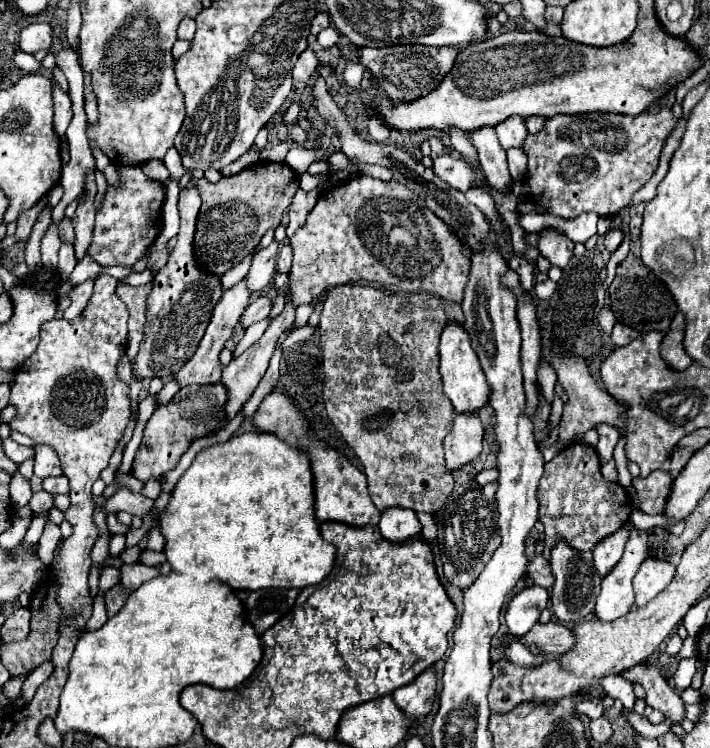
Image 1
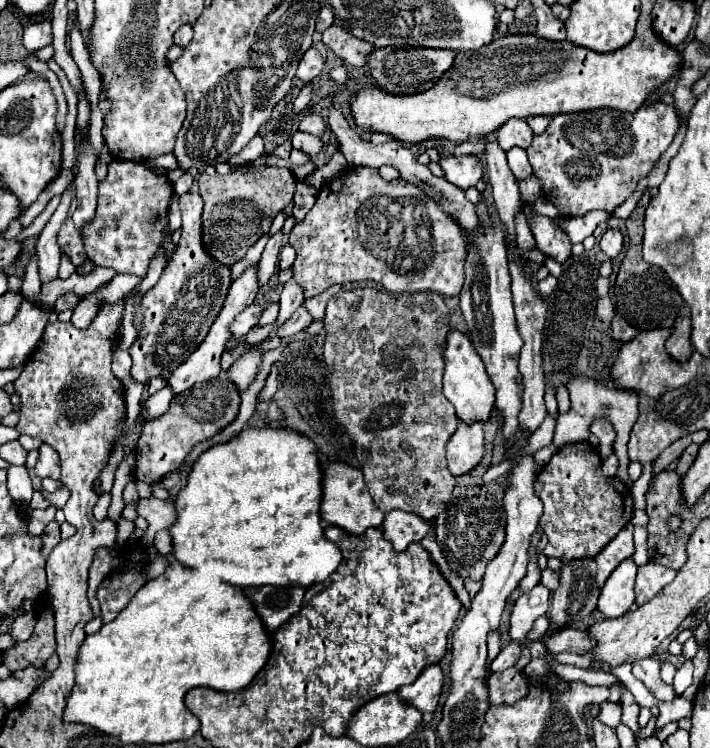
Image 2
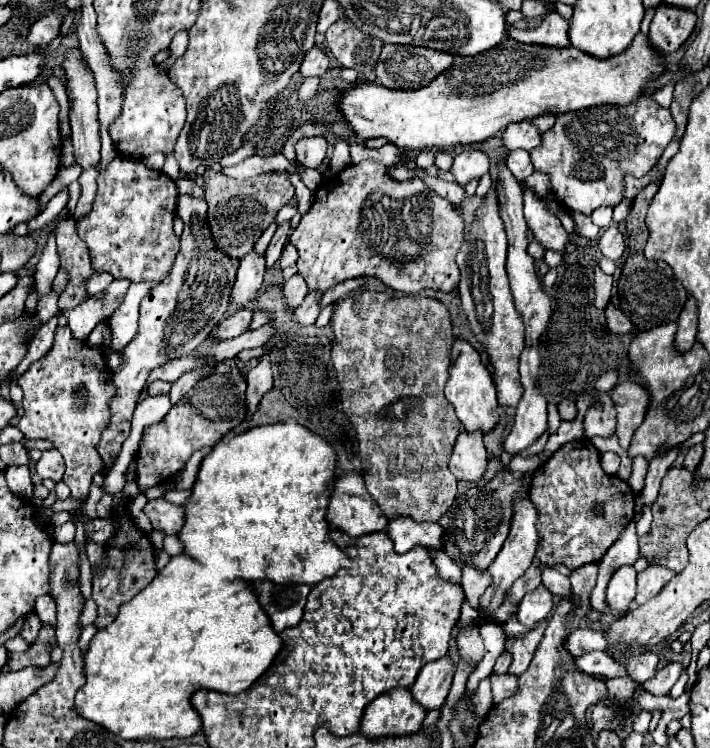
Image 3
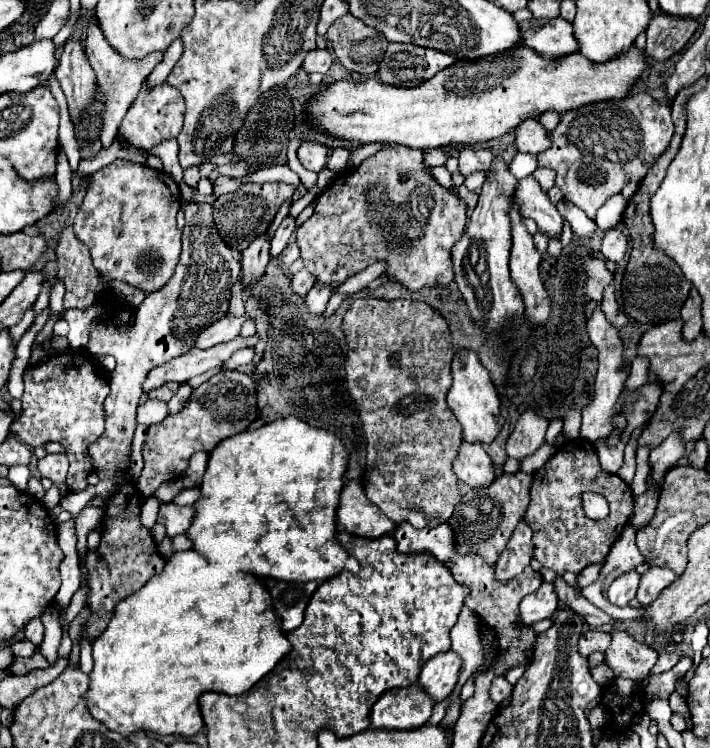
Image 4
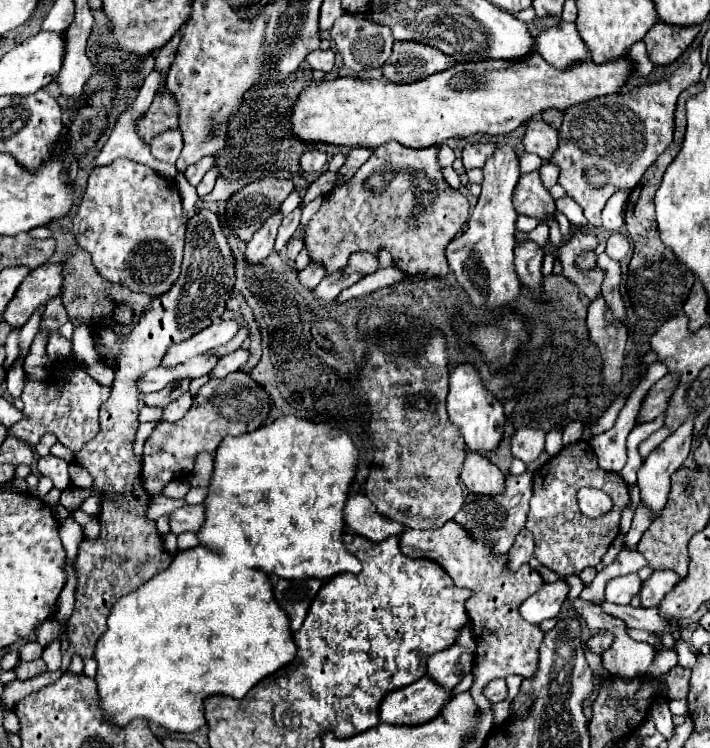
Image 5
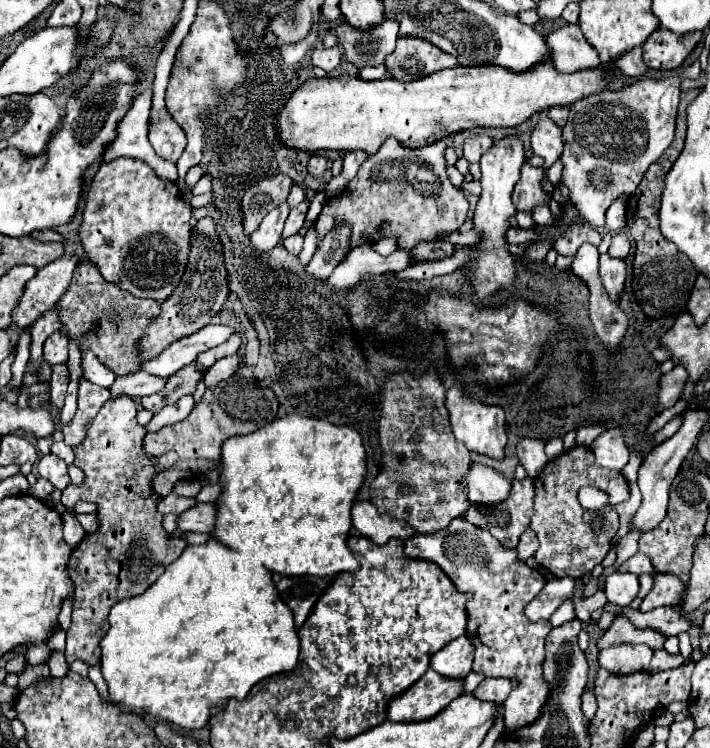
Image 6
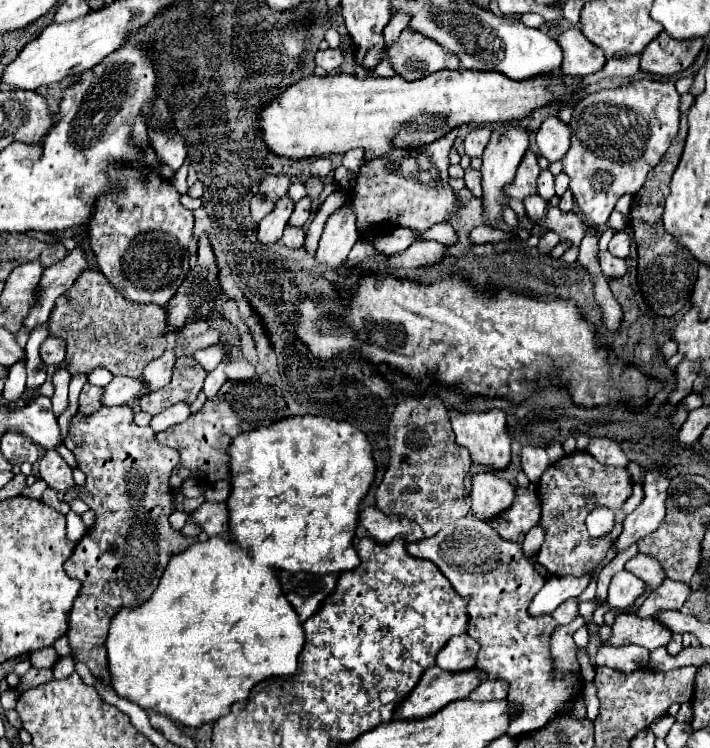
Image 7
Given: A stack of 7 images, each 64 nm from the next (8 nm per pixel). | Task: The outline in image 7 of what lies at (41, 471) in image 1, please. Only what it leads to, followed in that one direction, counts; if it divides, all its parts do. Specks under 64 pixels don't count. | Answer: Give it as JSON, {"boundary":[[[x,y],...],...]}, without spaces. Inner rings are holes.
{"boundary":[[[54,450],[46,452],[44,458],[40,460],[40,478],[48,482],[48,486],[54,488],[56,492],[66,492],[68,488],[74,486],[72,468]]]}

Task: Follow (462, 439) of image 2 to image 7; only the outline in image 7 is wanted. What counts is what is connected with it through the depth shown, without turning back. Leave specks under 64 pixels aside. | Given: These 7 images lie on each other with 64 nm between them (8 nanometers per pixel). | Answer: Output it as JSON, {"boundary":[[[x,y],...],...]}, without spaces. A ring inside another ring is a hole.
{"boundary":[[[492,472],[472,476],[472,512],[480,520],[488,520],[506,510],[514,500],[514,486]]]}

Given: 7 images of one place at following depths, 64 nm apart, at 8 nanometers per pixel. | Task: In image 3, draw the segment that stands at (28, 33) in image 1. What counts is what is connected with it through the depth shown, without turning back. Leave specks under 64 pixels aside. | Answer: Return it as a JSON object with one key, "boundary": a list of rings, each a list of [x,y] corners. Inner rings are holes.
{"boundary":[[[48,14],[44,18],[40,18],[36,24],[32,24],[32,28],[28,30],[28,42],[36,48],[46,48],[60,30],[60,20],[54,14]]]}

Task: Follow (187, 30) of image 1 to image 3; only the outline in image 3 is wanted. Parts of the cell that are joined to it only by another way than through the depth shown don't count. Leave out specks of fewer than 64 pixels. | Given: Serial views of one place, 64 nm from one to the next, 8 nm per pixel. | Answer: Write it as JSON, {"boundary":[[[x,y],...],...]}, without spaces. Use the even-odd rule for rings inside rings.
{"boundary":[[[180,30],[180,32],[176,32],[176,36],[174,36],[174,40],[172,40],[172,44],[170,44],[170,52],[172,52],[172,56],[170,56],[170,60],[166,60],[166,64],[162,64],[162,68],[168,70],[168,68],[174,64],[174,60],[176,60],[178,56],[184,54],[186,46],[188,46],[188,30]]]}

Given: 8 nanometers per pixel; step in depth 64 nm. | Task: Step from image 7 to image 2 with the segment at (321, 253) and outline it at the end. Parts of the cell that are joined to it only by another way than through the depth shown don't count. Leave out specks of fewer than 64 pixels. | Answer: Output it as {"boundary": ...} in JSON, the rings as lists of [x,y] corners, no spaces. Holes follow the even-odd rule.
{"boundary":[[[288,280],[280,294],[280,314],[278,314],[276,324],[284,324],[286,320],[290,320],[292,314],[302,306],[302,302],[304,302],[302,288],[294,280]]]}

